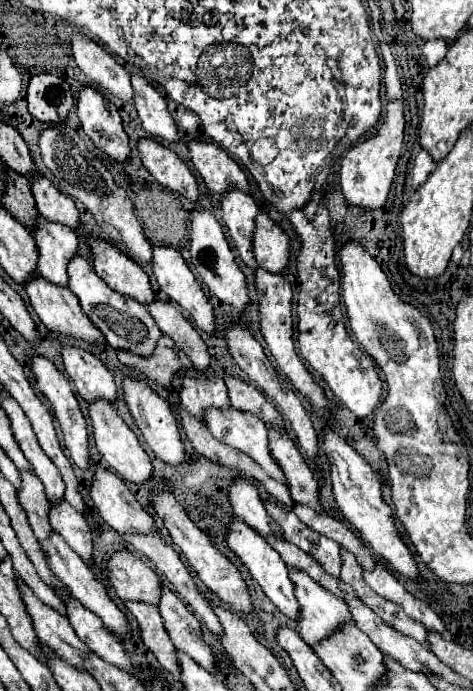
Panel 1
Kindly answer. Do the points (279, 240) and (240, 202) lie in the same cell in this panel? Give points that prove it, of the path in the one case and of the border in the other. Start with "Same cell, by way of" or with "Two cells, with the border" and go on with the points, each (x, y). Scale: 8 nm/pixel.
Two cells, with the border (259, 268), (259, 263), (257, 263), (253, 251), (253, 239), (256, 229), (256, 218), (260, 212)

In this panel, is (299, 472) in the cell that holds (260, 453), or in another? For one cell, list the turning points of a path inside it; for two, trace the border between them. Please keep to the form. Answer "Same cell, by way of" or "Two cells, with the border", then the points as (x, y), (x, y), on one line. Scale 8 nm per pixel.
Two cells, with the border (268, 428), (271, 453), (275, 461), (280, 463), (283, 473), (286, 474), (288, 488)

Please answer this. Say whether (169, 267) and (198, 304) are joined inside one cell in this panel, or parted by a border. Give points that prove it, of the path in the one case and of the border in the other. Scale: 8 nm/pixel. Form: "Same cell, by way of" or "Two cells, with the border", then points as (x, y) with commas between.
Same cell, by way of (178, 288)

